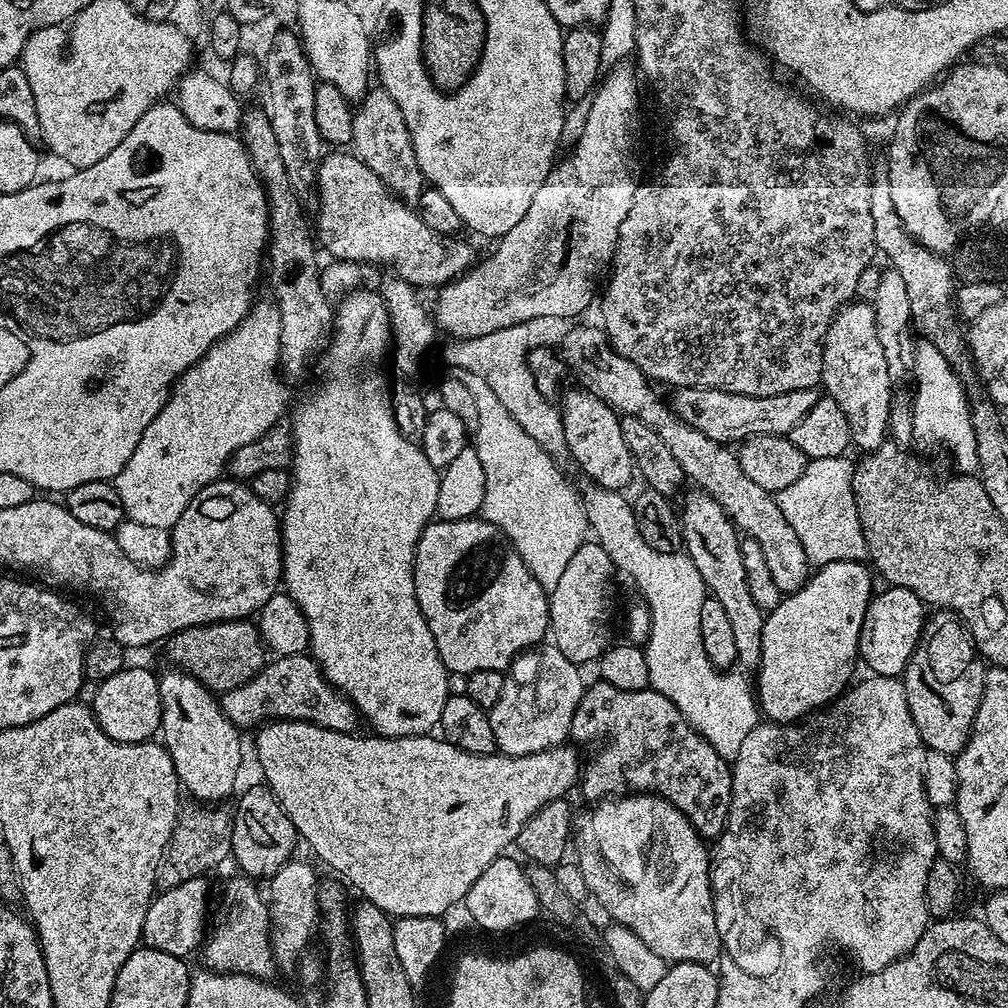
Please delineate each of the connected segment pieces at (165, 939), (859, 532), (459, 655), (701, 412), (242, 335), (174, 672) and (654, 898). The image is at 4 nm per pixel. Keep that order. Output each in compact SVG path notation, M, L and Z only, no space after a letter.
M203 875L190 878L173 888L157 891L146 910L146 922L142 926L142 940L162 954L191 957L191 952L201 947L206 939L208 924L208 884Z
M843 455L811 460L793 485L774 494L779 510L802 542L808 560L816 566L834 561L863 561L867 557L867 544L853 490L855 463L849 458Z
M465 518L458 521L433 519L431 524L424 527L424 533L418 538L418 546L416 547L412 565L414 566L414 590L418 598L418 606L426 618L426 626L430 626L430 634L434 634L438 654L448 668L449 673L456 675L457 672L460 678L464 678L467 677L468 673L477 672L478 670L504 672L521 652L539 645L543 641L540 639L549 635L549 593L540 585L538 578L534 578L534 574L528 569L526 562L522 562L522 558L516 553L516 547L504 537L503 532L500 532L488 520L483 518Z
M677 388L671 394L670 407L681 420L694 426L694 430L702 430L702 434L714 438L717 444L727 445L732 440L743 442L749 436L788 436L821 398L816 388L786 390L786 394L769 396L734 394L713 388Z
M257 299L244 321L230 334L215 340L204 357L187 368L172 385L168 401L162 406L158 418L146 426L138 446L134 446L134 454L130 454L130 462L126 462L126 466L122 466L116 475L114 483L118 498L122 498L127 519L142 522L142 526L171 530L178 518L182 518L182 510L190 506L194 494L201 492L207 484L221 479L238 446L254 442L281 423L280 415L283 414L284 407L285 412L289 407L280 367L282 314L278 314L275 299L267 299Z
M175 666L169 669L169 672L161 671L158 676L162 698L162 743L168 749L176 776L187 795L189 792L197 796L200 802L224 802L232 791L237 791L236 779L244 760L244 748L240 745L241 729L226 718L217 693L211 692L188 672L181 672Z
M633 793L617 798L605 798L589 808L592 809L582 813L581 816L579 813L574 820L574 856L576 852L576 860L580 863L580 876L584 879L585 886L592 891L593 898L613 916L611 919L615 923L634 930L634 934L638 934L638 938L642 938L642 942L646 942L646 946L650 946L650 950L654 950L654 954L658 954L662 959L672 964L694 962L711 965L721 955L722 937L716 926L716 910L712 906L710 848L705 837L697 832L696 827L678 811L675 805L657 793Z

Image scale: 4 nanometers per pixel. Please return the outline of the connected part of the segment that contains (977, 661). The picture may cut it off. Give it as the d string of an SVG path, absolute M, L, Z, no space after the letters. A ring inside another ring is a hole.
M933 611L924 621L924 633L920 636L918 646L902 673L910 714L914 718L914 726L918 726L918 734L925 749L950 757L955 757L964 749L982 702L985 675L985 661L976 651L976 641L972 639L972 633L968 631L964 621L955 612Z

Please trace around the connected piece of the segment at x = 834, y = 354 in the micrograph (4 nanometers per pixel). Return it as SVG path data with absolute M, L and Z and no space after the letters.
M849 302L836 313L822 341L824 358L820 371L820 384L823 391L832 397L838 406L842 406L842 414L846 414L846 422L850 426L852 444L860 447L861 453L867 454L880 448L889 439L888 419L892 413L894 397L892 387L894 381L886 366L886 354L882 354L882 342L878 342L878 326L876 312L868 302Z

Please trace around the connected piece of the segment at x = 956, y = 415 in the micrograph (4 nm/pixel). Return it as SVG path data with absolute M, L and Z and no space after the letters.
M923 338L916 341L913 375L916 376L916 393L910 399L912 410L912 438L924 448L936 448L941 444L956 459L961 473L972 474L978 469L978 454L974 446L974 426L970 396L964 393L965 381L953 372L950 362L934 342Z

